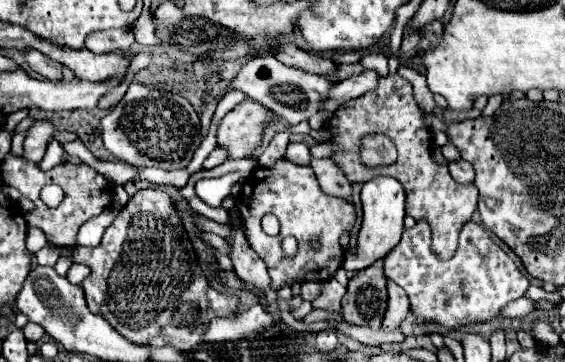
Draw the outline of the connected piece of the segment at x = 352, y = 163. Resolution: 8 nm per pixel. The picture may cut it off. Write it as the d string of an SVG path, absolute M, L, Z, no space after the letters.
M400 75L380 77L374 91L364 93L362 97L350 101L346 109L334 113L328 127L334 127L332 141L338 145L338 151L332 155L332 159L342 167L350 183L364 183L376 175L384 175L384 165L366 167L360 161L360 143L366 135L386 135L390 141L394 141L398 159L396 163L388 165L388 173L406 189L406 213L416 221L426 221L430 225L434 253L442 259L450 259L458 247L460 229L476 211L478 189L472 183L456 183L446 167L440 167L432 161L432 133L422 123L422 111L412 97L410 81L402 79Z

